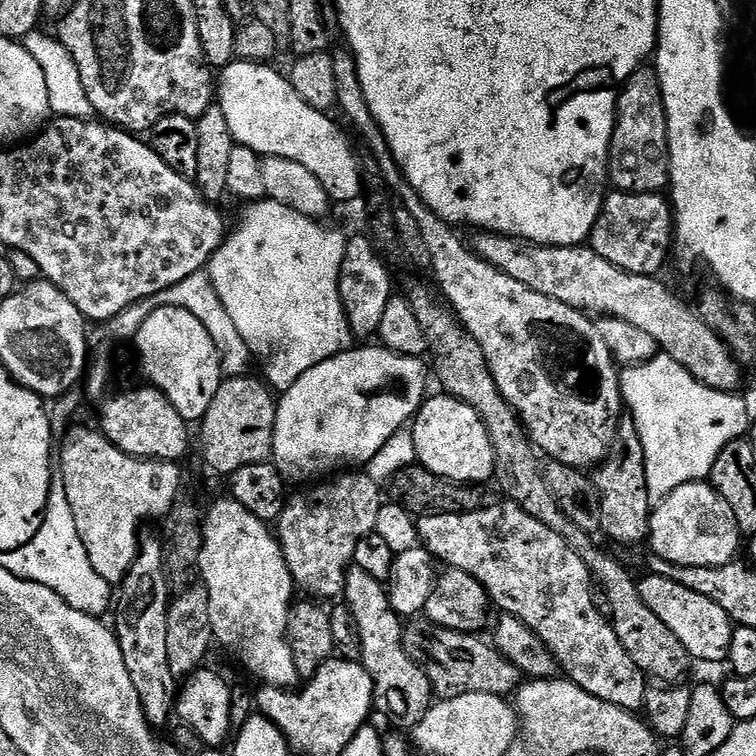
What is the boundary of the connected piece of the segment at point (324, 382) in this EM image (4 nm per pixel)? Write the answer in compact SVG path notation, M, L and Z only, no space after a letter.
M383 346L356 347L349 347L334 358L306 370L306 374L302 374L302 378L298 378L298 382L294 382L294 386L287 388L281 395L284 397L279 397L276 425L272 431L271 459L285 481L312 482L325 474L332 474L349 466L367 466L392 435L401 431L420 411L429 391L430 372L425 361L415 356L391 352Z

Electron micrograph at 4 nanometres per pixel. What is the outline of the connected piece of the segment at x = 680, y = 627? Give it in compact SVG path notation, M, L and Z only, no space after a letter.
M651 574L645 576L645 580L641 579L638 584L642 602L666 624L674 638L682 642L689 657L693 661L705 660L708 664L727 661L734 625L726 610L722 610L716 602L710 602L704 594L694 594L694 590L686 590L670 578Z

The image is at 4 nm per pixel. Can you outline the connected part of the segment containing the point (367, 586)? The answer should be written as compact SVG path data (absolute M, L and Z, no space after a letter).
M352 566L344 577L342 600L356 621L356 634L360 638L359 659L373 679L375 711L389 716L405 730L415 728L434 703L433 684L420 664L404 648L405 629L401 617L388 602L385 587L366 570Z

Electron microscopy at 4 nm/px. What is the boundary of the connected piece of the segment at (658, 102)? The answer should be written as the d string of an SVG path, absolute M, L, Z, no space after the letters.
M642 66L629 78L618 93L616 125L608 151L608 179L617 192L660 192L668 188L668 123L664 117L664 100L660 96L660 83L651 67Z

